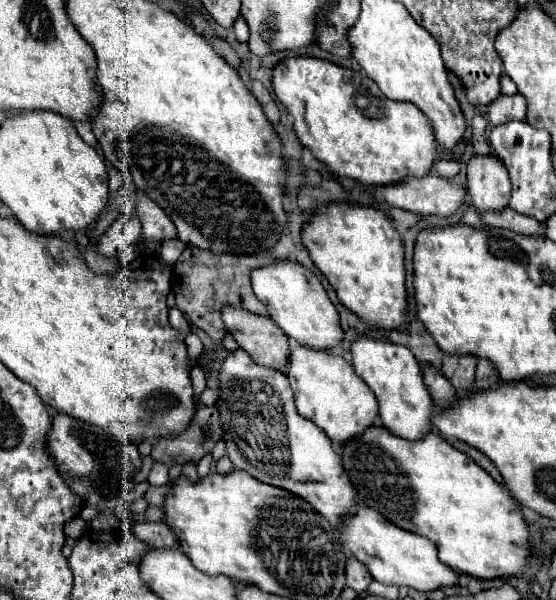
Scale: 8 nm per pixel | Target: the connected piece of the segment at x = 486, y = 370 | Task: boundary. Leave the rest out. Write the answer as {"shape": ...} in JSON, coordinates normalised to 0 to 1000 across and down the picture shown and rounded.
{"shape":[[[862,598],[858,622],[854,622],[854,645],[879,648],[879,645],[890,645],[894,638],[897,638],[897,625],[894,625],[887,605],[879,605],[876,598]]]}

